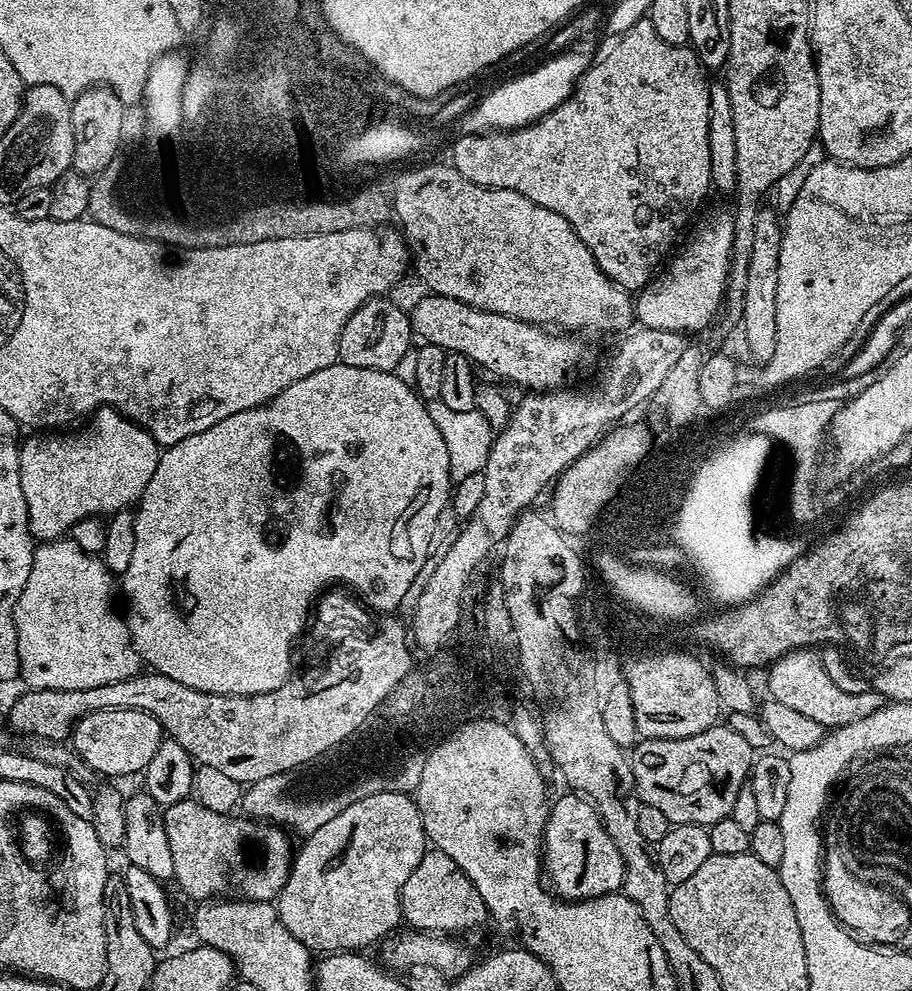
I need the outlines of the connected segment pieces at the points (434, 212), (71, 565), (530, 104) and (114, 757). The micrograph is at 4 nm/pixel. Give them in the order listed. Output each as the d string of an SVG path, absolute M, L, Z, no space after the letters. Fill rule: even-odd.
M448 162L408 168L390 191L394 220L408 246L411 267L414 272L416 268L429 293L458 298L458 302L490 314L506 314L506 318L551 326L568 334L624 334L633 327L634 300L629 289L615 284L601 270L594 254L586 250L562 214L554 214L554 210L546 210L546 206L538 206L514 190L478 186Z
M71 538L49 540L37 547L34 566L30 566L30 578L26 578L26 588L14 606L19 679L25 680L29 689L90 690L94 686L106 686L141 672L142 661L128 635L125 617L121 613L119 616L112 605L112 581L113 572L104 565L101 557L83 552Z
M572 48L569 52L560 52L549 58L545 64L524 72L521 76L513 75L507 87L498 87L485 91L480 101L464 116L463 135L474 136L478 132L489 130L511 130L525 128L538 118L550 114L574 90L582 74L592 64L594 52L588 48Z
M98 710L97 712L91 712L77 722L76 727L72 729L72 735L70 737L70 747L81 760L86 762L86 766L91 768L93 773L99 774L100 772L104 775L104 778L112 778L108 776L132 776L135 772L138 774L143 773L147 766L147 763L150 762L155 752L158 750L162 741L165 740L166 733L164 731L164 726L158 722L158 718L154 718L149 712L143 712L142 710Z

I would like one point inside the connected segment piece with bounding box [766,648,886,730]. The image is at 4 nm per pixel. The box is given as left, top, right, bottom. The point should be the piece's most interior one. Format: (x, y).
(798, 679)

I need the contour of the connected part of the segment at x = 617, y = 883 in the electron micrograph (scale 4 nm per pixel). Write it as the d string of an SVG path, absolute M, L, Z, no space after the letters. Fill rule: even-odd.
M579 794L567 795L557 800L555 797L551 801L548 821L544 827L542 872L551 891L566 900L593 900L611 892L620 892L624 887L624 863L622 854L618 854L618 846L614 846L614 838L610 838L591 800Z

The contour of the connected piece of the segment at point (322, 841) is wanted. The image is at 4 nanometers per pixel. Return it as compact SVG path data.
M381 790L361 797L361 800L360 797L353 799L342 811L333 814L326 826L318 826L318 830L306 837L304 845L295 853L286 886L275 901L276 913L280 915L282 926L286 926L286 930L290 930L298 942L316 954L364 950L367 944L401 927L402 886L406 886L406 878L410 878L414 866L422 862L429 847L420 811L409 793Z

